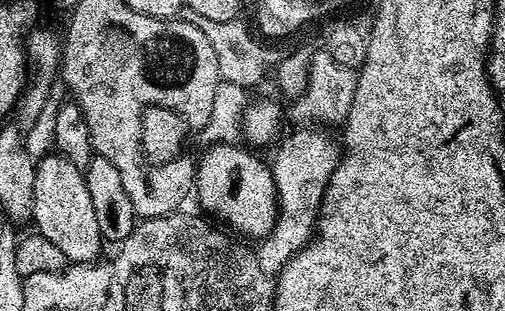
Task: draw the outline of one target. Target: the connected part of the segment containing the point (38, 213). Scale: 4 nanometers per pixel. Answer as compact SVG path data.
M50 153L35 164L35 184L33 185L33 224L38 234L49 237L61 253L65 253L68 264L94 263L100 258L99 250L105 247L105 240L101 229L97 225L97 216L93 213L93 201L89 198L89 189L84 172L65 161L62 155Z

